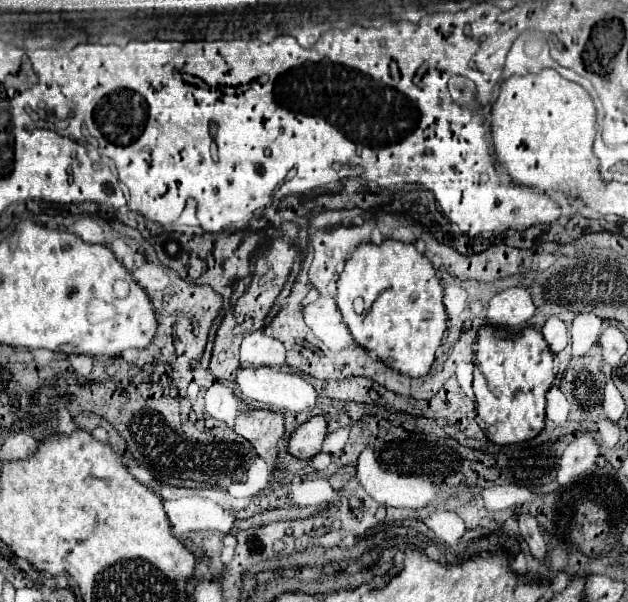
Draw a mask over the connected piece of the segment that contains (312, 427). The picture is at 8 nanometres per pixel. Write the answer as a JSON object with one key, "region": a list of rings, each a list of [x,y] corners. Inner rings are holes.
{"region":[[[316,415],[292,433],[288,451],[298,459],[310,461],[314,455],[322,453],[322,443],[326,435],[328,435],[328,423],[322,415]]]}

